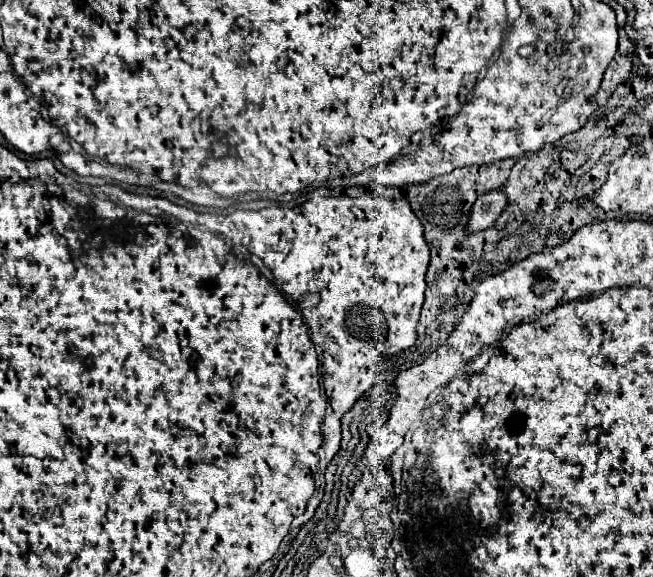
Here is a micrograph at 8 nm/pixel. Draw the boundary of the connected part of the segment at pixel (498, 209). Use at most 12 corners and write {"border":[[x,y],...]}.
{"border":[[503,192],[479,196],[465,232],[495,226],[507,206]]}

